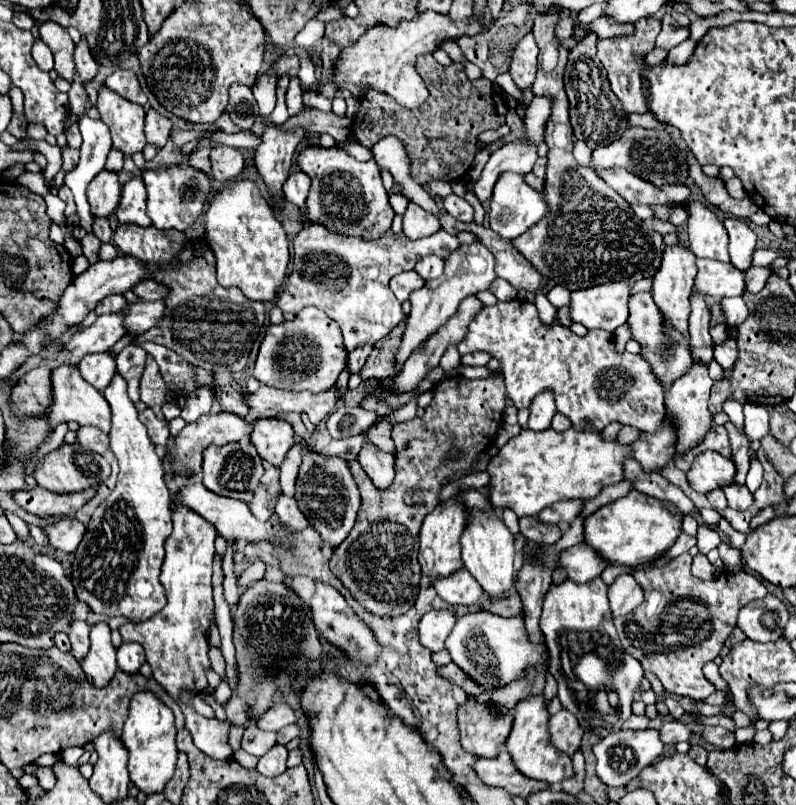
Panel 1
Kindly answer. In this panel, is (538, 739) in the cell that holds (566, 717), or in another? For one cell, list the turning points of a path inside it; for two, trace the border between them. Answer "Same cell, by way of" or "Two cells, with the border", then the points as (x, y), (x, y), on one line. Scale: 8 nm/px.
Two cells, with the border (548, 719), (549, 742), (552, 743), (552, 745), (557, 750), (560, 750), (561, 752), (567, 754), (567, 756), (572, 757)

